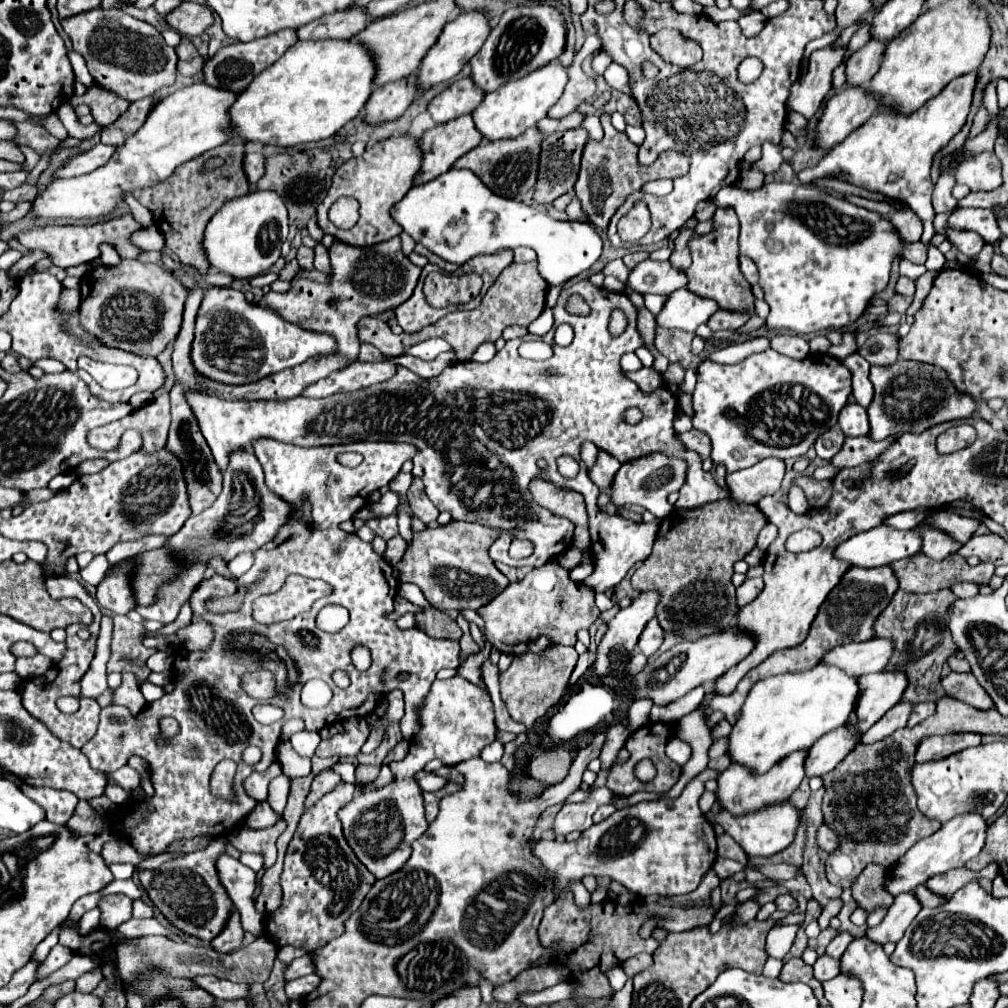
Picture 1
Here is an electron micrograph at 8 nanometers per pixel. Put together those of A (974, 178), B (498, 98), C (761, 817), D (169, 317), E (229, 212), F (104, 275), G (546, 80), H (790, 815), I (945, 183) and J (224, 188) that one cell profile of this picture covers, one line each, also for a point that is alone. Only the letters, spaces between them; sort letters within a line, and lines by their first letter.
A
B G
C H
D F
E
I
J

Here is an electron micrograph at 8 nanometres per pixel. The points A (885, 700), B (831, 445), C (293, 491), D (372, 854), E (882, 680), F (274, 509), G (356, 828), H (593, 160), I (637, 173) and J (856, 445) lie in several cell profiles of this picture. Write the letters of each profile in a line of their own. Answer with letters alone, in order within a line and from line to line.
A E
B
C
D G
F
H I
J

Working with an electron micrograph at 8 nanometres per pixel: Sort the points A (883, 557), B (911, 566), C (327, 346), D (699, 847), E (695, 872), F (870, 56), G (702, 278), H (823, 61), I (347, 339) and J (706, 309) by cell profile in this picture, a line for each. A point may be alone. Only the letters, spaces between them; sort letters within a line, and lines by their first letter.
A
B
C
D E
F
G
H
I
J

